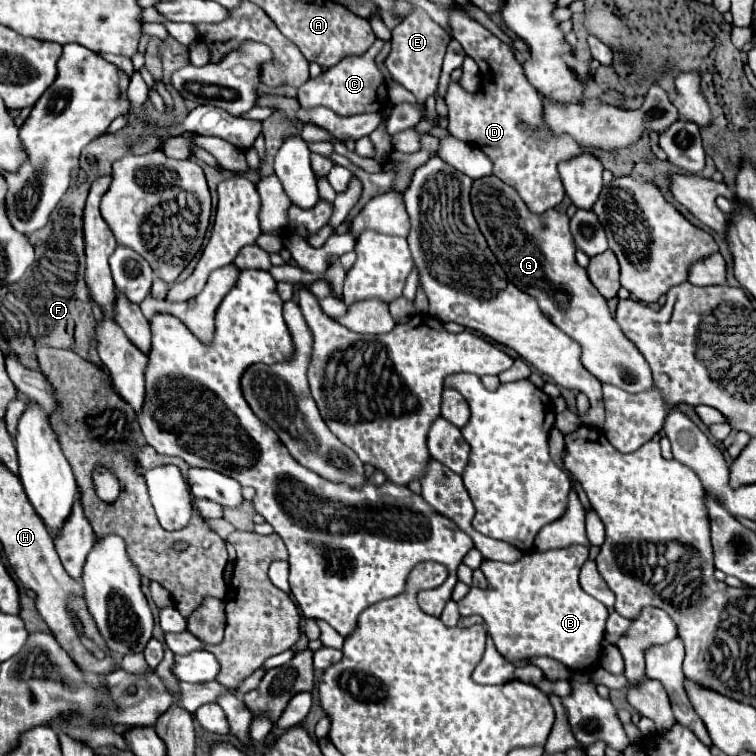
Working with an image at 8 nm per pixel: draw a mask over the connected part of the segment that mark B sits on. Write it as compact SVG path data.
M569 545L561 549L551 549L551 551L525 553L515 563L483 561L481 571L489 581L489 589L481 591L471 587L467 597L463 597L457 603L459 613L481 615L497 651L509 661L521 661L533 655L547 655L561 661L569 669L579 669L579 671L585 669L591 673L597 669L597 661L601 657L601 641L605 635L603 631L605 631L605 621L609 613L603 603L587 595L579 585L579 569L587 561L587 555L589 555L589 547Z

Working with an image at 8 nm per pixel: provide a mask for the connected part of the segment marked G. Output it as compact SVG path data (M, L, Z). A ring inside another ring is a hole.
M495 175L473 181L471 207L493 255L501 263L509 281L521 291L537 299L539 309L565 335L575 339L583 353L581 365L601 383L621 387L629 393L641 393L651 387L651 371L641 351L623 335L613 321L607 299L599 295L587 279L587 271L575 261L575 243L569 231L569 217L559 211L539 215L539 245L537 245L537 215L529 213L513 187L505 185Z

